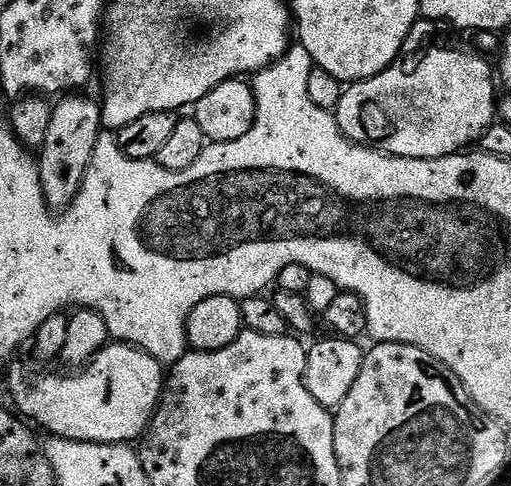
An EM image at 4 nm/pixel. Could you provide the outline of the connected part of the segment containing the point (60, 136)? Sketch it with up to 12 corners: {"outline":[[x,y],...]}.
{"outline":[[70,93],[53,104],[37,156],[46,206],[82,187],[102,108]]}

